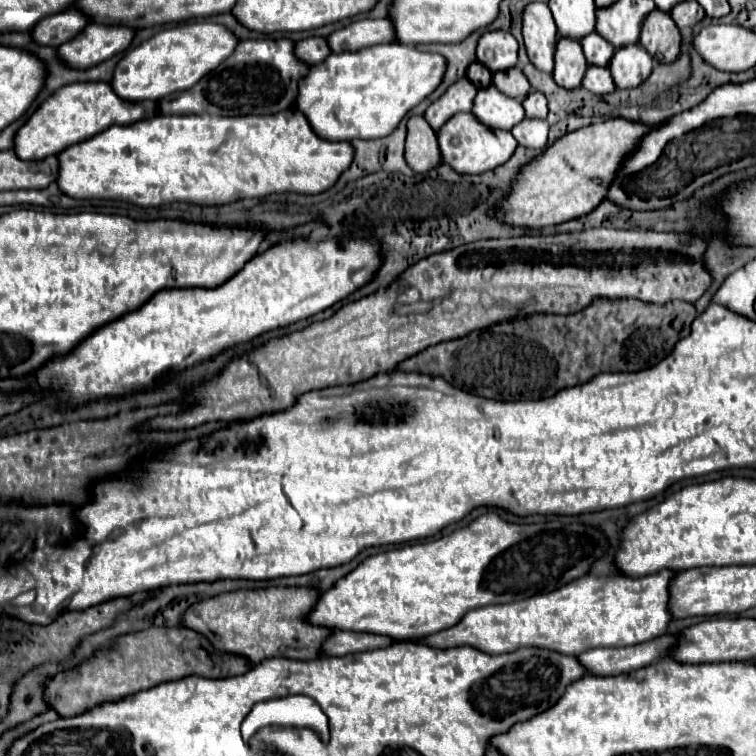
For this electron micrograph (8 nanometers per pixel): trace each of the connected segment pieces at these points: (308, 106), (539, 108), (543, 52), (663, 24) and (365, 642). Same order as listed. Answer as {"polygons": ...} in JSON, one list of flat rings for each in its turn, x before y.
{"polygons":[[[401,43,389,45,373,45,355,53,339,53,329,55,321,65,313,65,305,81,301,81,297,109,307,115,313,131,329,141,353,141,353,139,381,139,391,135,401,119,425,101,439,85,445,75,445,57,437,53,423,53,415,47,407,47]],[[531,91,523,101,525,113,529,119,545,119,547,117,547,101,545,95,539,91]],[[531,3,523,11,523,39,531,63,545,71,553,71,553,53,557,47,557,29,545,3]],[[659,9,645,17,639,43,659,63,673,63,681,55,681,33,669,13]],[[335,631,325,643,323,643,323,655,349,655,359,651,371,651,387,647,393,639,387,635,375,635,375,633,355,633,355,631]]]}

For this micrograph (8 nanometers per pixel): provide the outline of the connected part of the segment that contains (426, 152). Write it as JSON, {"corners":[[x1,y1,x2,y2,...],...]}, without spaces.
{"corners":[[411,117,407,123,405,161,415,173,427,173,441,163,437,135,423,117]]}

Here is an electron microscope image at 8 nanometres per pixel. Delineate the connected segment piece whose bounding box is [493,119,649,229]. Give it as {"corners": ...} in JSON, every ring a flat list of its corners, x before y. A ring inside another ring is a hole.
{"corners":[[609,119,565,135,547,147,541,157,533,161,533,165,525,165,525,169,521,169,521,177,517,177,513,193,509,193,509,197,505,197,505,201,493,209,493,217,509,221,509,225,539,229,591,213,605,197,605,191,613,181,623,157,635,149,639,137,647,131,649,127,639,123]]}

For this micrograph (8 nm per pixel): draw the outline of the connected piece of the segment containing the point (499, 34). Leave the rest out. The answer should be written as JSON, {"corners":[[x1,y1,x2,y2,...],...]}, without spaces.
{"corners":[[485,31,477,45,477,61,481,61,491,73,517,67,519,43,507,31]]}

